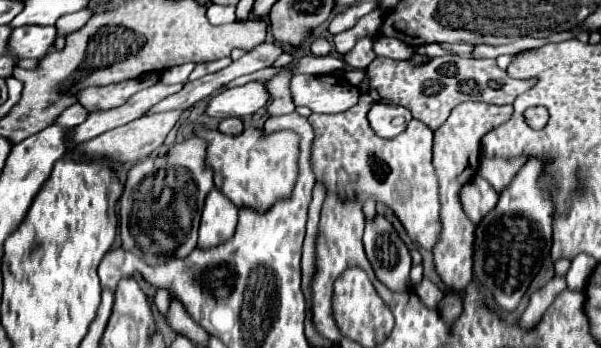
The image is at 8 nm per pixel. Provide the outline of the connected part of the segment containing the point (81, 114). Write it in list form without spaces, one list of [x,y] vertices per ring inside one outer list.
[[[74,104],[62,112],[62,116],[58,118],[56,124],[64,126],[64,128],[72,128],[72,126],[82,124],[86,118],[88,118],[88,110],[82,104]]]

